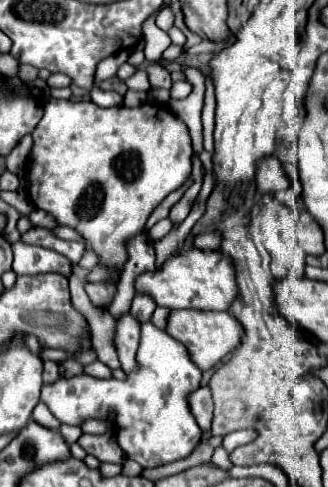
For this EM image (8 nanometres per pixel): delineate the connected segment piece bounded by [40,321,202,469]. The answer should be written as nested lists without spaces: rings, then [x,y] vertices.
[[[152,321],[142,323],[142,337],[140,347],[136,353],[138,369],[126,373],[126,379],[96,379],[90,375],[74,375],[74,377],[60,377],[54,383],[42,385],[40,401],[46,403],[46,407],[54,413],[56,419],[68,425],[82,425],[88,419],[100,419],[106,421],[108,417],[114,417],[116,425],[116,439],[124,455],[132,461],[138,461],[144,469],[158,467],[162,463],[172,463],[178,459],[184,459],[192,453],[192,449],[200,441],[200,427],[190,411],[188,397],[200,387],[202,371],[196,367],[196,363],[190,359],[188,349],[178,343],[174,337],[170,337],[164,329],[158,329]]]

